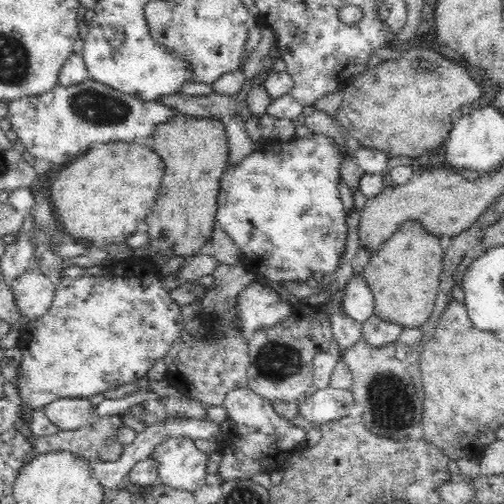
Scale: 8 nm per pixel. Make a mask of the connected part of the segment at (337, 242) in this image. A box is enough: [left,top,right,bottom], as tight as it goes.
[215,134,348,285]

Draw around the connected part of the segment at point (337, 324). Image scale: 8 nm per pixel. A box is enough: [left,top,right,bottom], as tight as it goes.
[327,306,363,355]

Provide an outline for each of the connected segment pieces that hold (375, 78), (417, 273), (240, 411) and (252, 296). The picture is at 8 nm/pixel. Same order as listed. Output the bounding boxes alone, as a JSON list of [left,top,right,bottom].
[[334,48,485,159],[363,220,444,329],[217,387,307,482],[238,281,291,342]]

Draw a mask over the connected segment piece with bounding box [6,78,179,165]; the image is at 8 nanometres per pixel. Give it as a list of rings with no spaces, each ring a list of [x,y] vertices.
[[[90,78],[74,86],[57,84],[45,94],[12,100],[7,106],[6,119],[12,123],[10,135],[19,140],[30,155],[54,165],[62,165],[68,158],[80,157],[104,143],[147,142],[162,124],[179,116],[165,104],[139,100]]]

